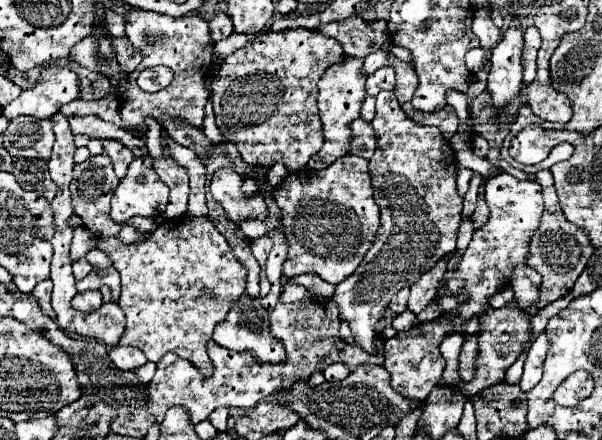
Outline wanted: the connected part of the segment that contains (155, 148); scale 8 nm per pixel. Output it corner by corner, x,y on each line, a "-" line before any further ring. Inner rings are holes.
155,124
153,130
149,130
149,134
147,134
147,148
149,148
149,154
153,158
161,156
163,146
161,146
161,126
159,124

